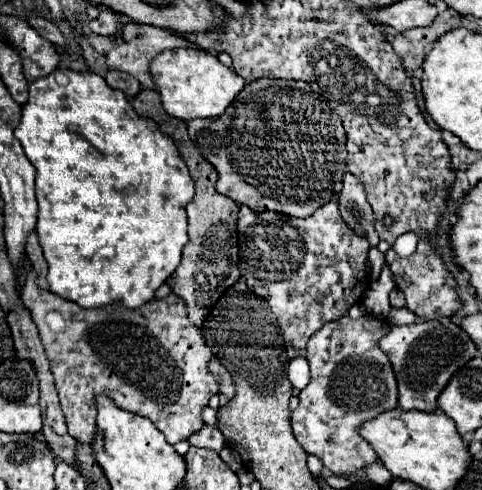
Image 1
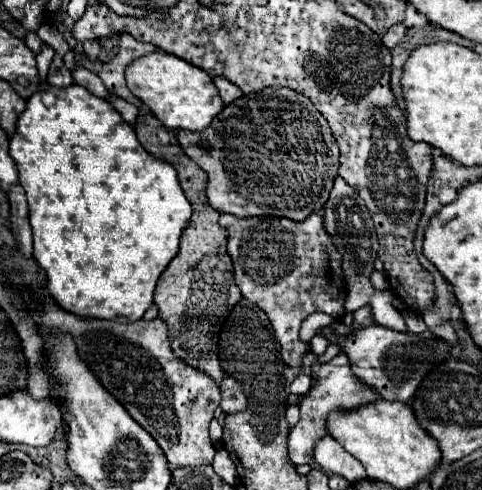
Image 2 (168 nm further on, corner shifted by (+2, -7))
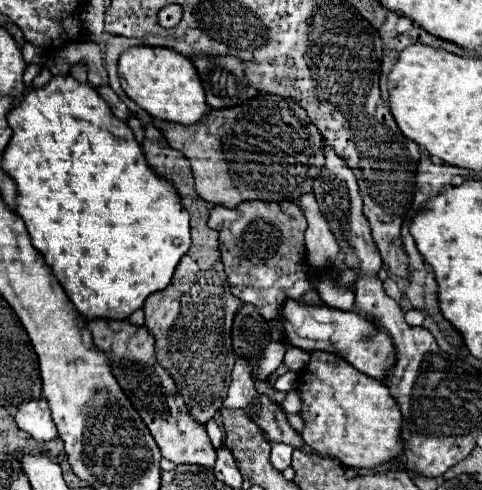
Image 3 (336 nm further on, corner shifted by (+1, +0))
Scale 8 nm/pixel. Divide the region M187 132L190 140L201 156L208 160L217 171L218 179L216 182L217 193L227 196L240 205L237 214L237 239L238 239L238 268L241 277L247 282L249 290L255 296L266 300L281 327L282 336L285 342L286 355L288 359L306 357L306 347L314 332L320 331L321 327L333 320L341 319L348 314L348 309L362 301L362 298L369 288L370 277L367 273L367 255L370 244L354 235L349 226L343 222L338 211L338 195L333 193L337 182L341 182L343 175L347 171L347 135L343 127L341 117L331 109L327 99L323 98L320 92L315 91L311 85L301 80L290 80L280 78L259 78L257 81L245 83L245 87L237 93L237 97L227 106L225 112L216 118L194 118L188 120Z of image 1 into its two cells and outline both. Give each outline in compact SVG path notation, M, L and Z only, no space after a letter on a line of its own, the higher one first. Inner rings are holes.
M259 78L257 81L245 83L245 87L237 93L237 97L227 106L225 112L221 116L216 118L194 118L194 120L188 120L187 132L190 140L194 146L197 147L197 151L201 153L201 156L208 160L215 170L217 171L218 179L216 182L217 193L227 196L230 200L234 200L239 205L248 206L254 212L266 212L273 211L288 216L298 218L308 218L315 213L318 208L322 208L327 201L332 200L334 196L333 190L337 186L337 182L341 182L343 175L347 171L347 150L346 140L347 135L343 127L341 117L331 109L327 102L327 99L323 98L320 92L315 91L311 85L301 80L290 80L280 78Z
M338 195L327 201L308 218L298 218L266 211L254 212L248 206L240 205L237 214L238 268L241 277L247 282L255 296L266 300L281 327L288 359L306 357L306 347L314 332L333 320L348 314L348 309L362 301L369 288L367 255L370 244L354 235L343 222L338 211Z

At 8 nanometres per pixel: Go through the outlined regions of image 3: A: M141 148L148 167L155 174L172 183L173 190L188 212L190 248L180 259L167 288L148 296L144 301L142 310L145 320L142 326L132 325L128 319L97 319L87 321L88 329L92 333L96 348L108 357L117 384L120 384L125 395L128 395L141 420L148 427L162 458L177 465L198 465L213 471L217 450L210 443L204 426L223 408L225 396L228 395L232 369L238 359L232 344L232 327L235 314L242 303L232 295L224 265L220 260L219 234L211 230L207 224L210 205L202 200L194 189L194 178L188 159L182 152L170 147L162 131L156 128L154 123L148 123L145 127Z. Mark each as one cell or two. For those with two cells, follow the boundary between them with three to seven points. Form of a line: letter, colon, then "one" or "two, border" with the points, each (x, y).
A: two, border (143, 324), (154, 339), (154, 357), (156, 362), (174, 381), (186, 410), (204, 425)

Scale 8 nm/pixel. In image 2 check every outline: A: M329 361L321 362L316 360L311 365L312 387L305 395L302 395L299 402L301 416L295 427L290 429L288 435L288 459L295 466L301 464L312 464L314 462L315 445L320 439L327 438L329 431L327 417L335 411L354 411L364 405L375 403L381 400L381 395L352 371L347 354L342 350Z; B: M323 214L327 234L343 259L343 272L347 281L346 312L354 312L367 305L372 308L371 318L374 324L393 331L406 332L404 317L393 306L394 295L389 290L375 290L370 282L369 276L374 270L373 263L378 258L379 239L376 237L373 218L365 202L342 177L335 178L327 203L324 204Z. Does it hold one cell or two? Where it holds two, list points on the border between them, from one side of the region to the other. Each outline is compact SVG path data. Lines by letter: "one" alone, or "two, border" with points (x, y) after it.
A: one
B: one

